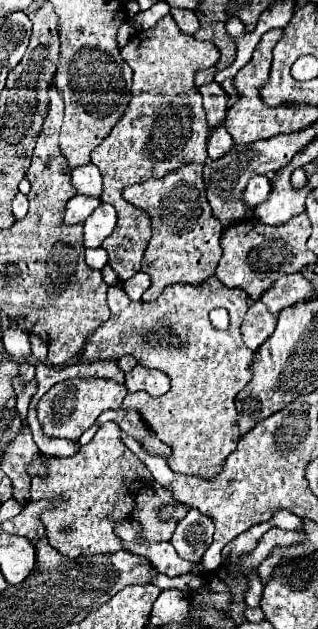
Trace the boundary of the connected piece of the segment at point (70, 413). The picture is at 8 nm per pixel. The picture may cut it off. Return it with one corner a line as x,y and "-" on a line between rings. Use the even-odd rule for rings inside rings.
75,378
75,380
63,380
57,382
37,404
37,416
43,426
43,432
47,436
55,438
67,438
77,442
79,436
91,428
97,420
97,416
103,410
117,410
125,396
129,394
125,384
119,384
109,378

